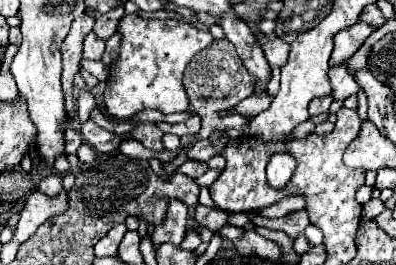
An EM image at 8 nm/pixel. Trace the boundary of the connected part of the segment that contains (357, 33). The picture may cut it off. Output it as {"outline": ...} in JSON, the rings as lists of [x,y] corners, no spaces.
{"outline":[[[359,21],[357,25],[337,33],[335,37],[335,49],[333,49],[333,55],[331,55],[331,67],[333,65],[341,65],[345,63],[349,57],[355,55],[355,51],[363,45],[363,41],[375,31],[377,27],[375,25],[369,25],[369,23],[363,23]]]}

